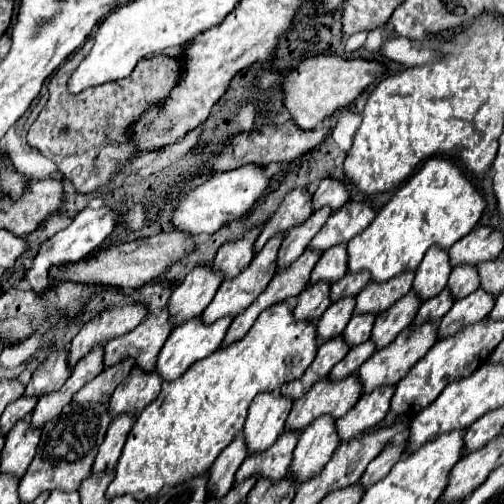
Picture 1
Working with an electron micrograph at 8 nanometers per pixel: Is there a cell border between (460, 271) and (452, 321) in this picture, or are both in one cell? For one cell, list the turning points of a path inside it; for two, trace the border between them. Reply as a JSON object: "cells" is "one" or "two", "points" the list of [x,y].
{"cells":"two","points":[[454,301],[461,300],[461,298],[466,298],[467,296],[469,296],[469,294],[476,292],[480,287]]}

